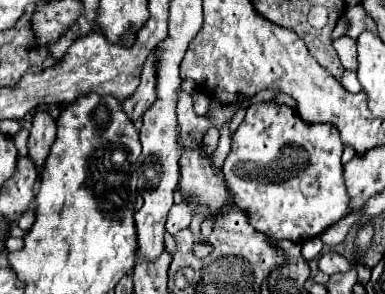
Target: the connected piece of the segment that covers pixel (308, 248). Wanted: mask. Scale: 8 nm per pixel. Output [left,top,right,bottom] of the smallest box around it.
[302,236,322,260]

